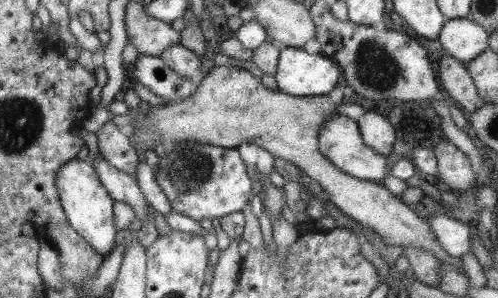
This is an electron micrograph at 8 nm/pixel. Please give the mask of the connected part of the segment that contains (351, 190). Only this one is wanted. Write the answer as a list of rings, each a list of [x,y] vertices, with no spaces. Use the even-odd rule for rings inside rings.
[[[214,66],[206,74],[202,82],[195,86],[194,92],[183,100],[182,103],[168,102],[167,105],[151,107],[148,114],[141,114],[135,123],[135,134],[139,137],[140,147],[155,150],[157,143],[162,142],[166,147],[182,142],[200,142],[224,146],[225,148],[237,148],[241,143],[252,143],[270,151],[274,158],[282,158],[295,163],[303,173],[320,183],[322,189],[329,195],[340,212],[343,212],[352,220],[355,220],[362,227],[374,231],[384,241],[384,246],[418,247],[422,251],[427,250],[438,259],[442,265],[452,265],[466,275],[463,269],[462,259],[451,257],[450,254],[436,243],[436,235],[432,231],[431,223],[427,219],[420,219],[414,209],[402,202],[402,199],[394,196],[383,184],[372,180],[368,181],[352,177],[337,167],[330,158],[324,157],[319,149],[319,131],[322,129],[323,121],[327,117],[340,114],[337,110],[339,102],[330,101],[327,96],[294,97],[282,92],[265,87],[260,78],[251,74],[247,69],[230,66]]]

